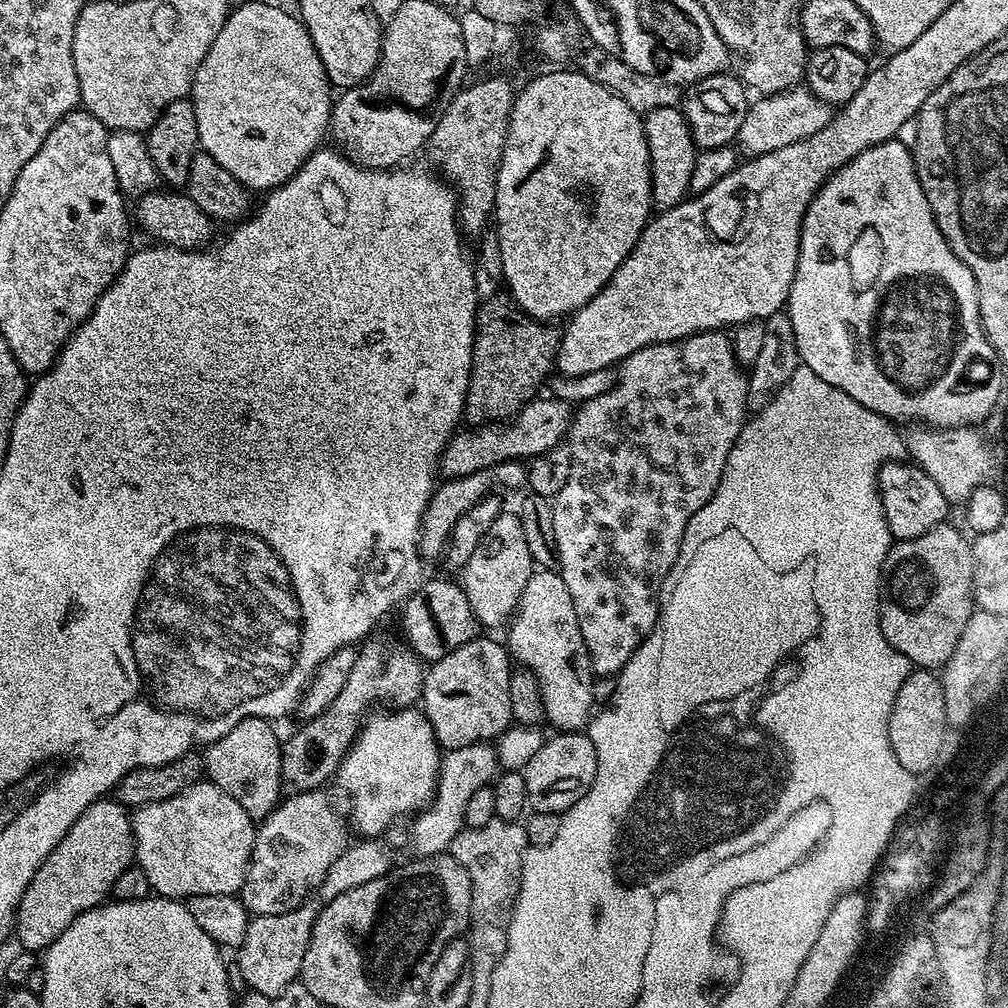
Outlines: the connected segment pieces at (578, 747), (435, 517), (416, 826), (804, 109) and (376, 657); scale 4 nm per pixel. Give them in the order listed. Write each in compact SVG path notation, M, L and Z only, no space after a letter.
M583 731L560 732L549 735L544 741L542 750L530 758L530 762L522 769L526 778L526 794L528 808L532 812L554 812L562 814L578 798L590 790L596 773L596 751L594 742Z
M507 460L501 464L495 464L492 468L478 470L474 474L466 474L462 478L453 480L445 479L437 483L432 490L432 497L422 514L420 523L420 555L425 561L431 562L437 559L438 554L443 553L448 547L448 536L452 532L452 527L470 510L472 506L478 506L482 498L486 495L495 493L496 488L524 488L528 483L528 470L521 461Z
M488 742L451 749L451 751L441 759L440 781L436 783L436 795L432 797L431 804L413 819L417 820L412 824L412 848L416 851L413 853L415 853L417 857L438 856L447 849L448 843L450 843L451 840L460 833L460 829L464 827L466 806L468 805L470 797L472 797L479 788L489 787L490 781L497 775L497 772L496 750L495 747Z
M806 86L787 88L785 92L760 96L749 103L746 118L742 118L742 130L738 130L734 144L748 158L770 154L774 150L782 150L782 146L790 146L818 134L818 130L831 122L833 115L833 105L820 100Z
M365 639L359 645L354 667L343 673L344 685L337 690L336 697L325 706L324 712L318 713L309 724L302 725L289 740L283 741L280 750L282 781L287 787L289 784L292 792L314 792L323 789L324 783L335 777L344 756L356 743L356 735L360 733L360 725L369 710L377 706L407 708L423 697L425 661L417 656L407 643L399 639L372 639Z

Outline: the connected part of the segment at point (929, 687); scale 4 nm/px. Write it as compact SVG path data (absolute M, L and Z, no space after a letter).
M916 668L906 682L902 682L902 690L898 690L898 698L894 698L894 706L890 710L888 737L894 758L898 758L898 762L902 762L902 766L913 774L930 771L940 760L944 731L949 731L949 728L941 677L927 668Z

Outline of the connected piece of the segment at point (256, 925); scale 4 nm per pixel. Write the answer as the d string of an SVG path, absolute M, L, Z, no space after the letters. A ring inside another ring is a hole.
M364 838L353 843L330 866L327 878L318 889L318 897L309 898L286 914L273 916L252 916L248 922L246 938L240 943L240 976L248 983L253 992L261 992L267 996L278 996L284 988L300 975L302 958L306 954L306 946L310 942L312 927L322 905L329 904L338 894L346 894L346 890L354 890L354 886L362 886L362 882L370 882L374 878L384 876L390 870L388 856L384 853L381 841L376 838ZM360 843L360 844L356 844Z

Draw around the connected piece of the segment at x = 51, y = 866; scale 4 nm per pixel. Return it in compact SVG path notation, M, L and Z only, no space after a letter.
M114 798L95 800L90 807L84 811L70 826L66 838L50 850L46 862L38 866L34 878L30 878L30 886L26 886L26 894L22 894L22 902L16 907L16 918L14 921L15 939L20 939L21 949L43 953L84 912L96 908L105 903L112 896L112 887L123 872L134 864L136 854L136 843L132 837L132 817L129 809L117 802Z

